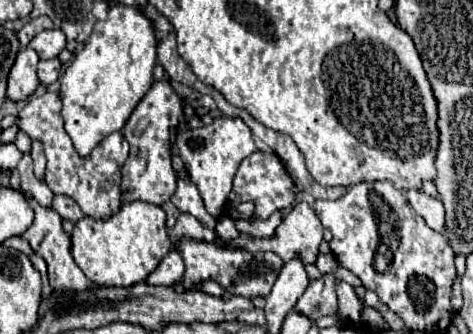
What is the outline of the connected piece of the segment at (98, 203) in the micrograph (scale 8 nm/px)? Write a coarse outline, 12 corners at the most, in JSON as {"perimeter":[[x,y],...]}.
{"perimeter":[[32,98],[16,124],[44,142],[44,180],[94,220],[120,206],[128,146],[110,134],[80,158],[60,98]]}

